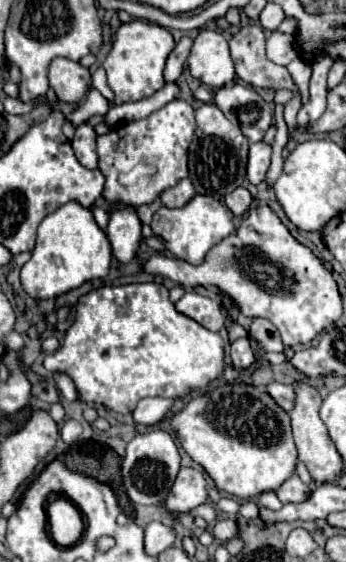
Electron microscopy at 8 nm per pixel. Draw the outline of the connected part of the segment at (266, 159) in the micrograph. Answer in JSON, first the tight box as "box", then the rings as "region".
{"box":[247,142,271,184],"region":[[[265,142],[251,144],[249,148],[249,166],[247,166],[247,178],[251,184],[261,184],[265,180],[265,174],[271,164],[271,146]]]}

